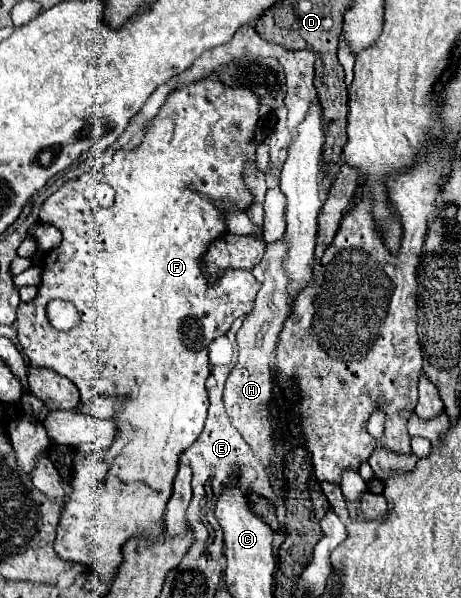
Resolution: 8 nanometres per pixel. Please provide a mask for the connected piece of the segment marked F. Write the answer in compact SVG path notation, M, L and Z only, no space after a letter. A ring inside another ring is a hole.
M202 78L196 80L194 84L188 84L186 88L178 88L174 90L166 102L160 106L158 114L148 122L146 134L140 142L140 146L132 152L124 152L118 150L112 158L110 164L102 166L98 170L98 177L89 178L89 172L79 176L77 179L66 182L58 192L54 192L40 210L40 222L50 224L54 228L58 228L62 232L62 242L58 248L50 250L46 260L44 260L44 272L42 272L42 282L38 286L38 294L32 302L20 302L18 306L18 342L24 350L24 354L30 360L30 366L36 368L52 368L54 372L66 376L70 382L76 384L76 388L80 390L80 402L92 402L94 398L100 396L116 396L116 398L124 398L120 406L116 406L116 412L112 416L112 422L116 424L116 436L110 448L106 450L90 450L82 456L82 460L78 460L73 466L73 477L71 480L72 494L68 498L68 502L62 508L62 516L60 516L60 524L58 524L58 536L56 536L56 544L54 550L60 558L64 560L72 560L72 562L80 562L84 566L90 566L94 570L100 572L102 582L110 582L110 576L116 572L116 568L122 562L122 546L128 538L138 536L138 532L146 534L148 538L154 538L162 532L162 516L166 510L166 502L172 496L172 482L178 470L178 458L180 454L194 444L194 440L198 438L198 432L202 432L202 424L206 420L206 410L208 410L208 392L206 392L206 378L210 374L208 368L208 346L214 338L226 334L230 330L230 324L252 312L254 308L254 300L256 294L260 290L260 282L252 276L252 272L248 270L224 270L220 274L220 278L216 282L208 282L204 268L202 268L202 258L208 250L208 244L212 244L218 236L222 236L226 232L226 224L222 220L222 212L218 210L218 206L214 204L214 200L226 200L230 204L236 206L236 210L248 210L254 204L254 198L242 178L244 168L248 164L256 166L254 156L256 156L256 142L254 142L254 130L258 124L258 110L260 110L260 98L242 86L226 86L222 84L218 78ZM96 182L106 182L114 188L116 198L114 204L110 208L100 208L96 206L96 202L92 198L88 198L88 190L96 184ZM50 300L68 300L76 306L80 322L74 326L74 330L56 330L48 318L46 318L46 306Z

